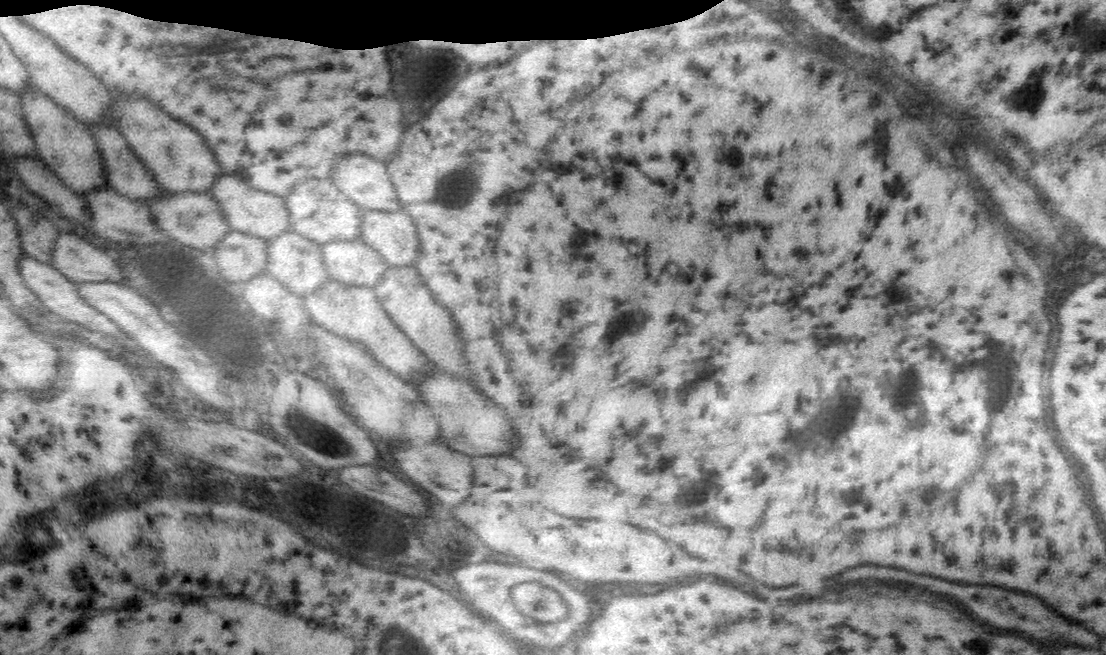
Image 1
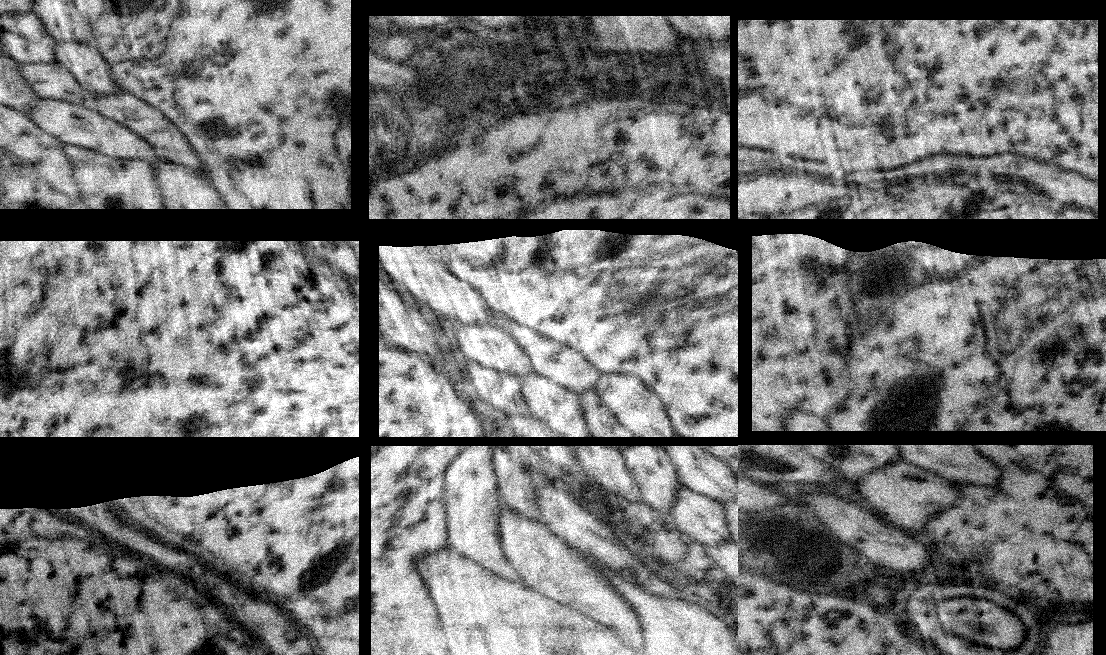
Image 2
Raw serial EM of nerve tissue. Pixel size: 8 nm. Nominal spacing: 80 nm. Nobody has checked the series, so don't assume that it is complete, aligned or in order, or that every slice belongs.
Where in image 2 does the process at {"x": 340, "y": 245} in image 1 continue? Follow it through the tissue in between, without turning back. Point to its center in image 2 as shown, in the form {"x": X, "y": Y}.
{"x": 49, "y": 82}

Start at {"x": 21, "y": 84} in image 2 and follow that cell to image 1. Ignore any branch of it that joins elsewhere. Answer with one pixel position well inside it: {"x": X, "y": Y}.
{"x": 292, "y": 261}

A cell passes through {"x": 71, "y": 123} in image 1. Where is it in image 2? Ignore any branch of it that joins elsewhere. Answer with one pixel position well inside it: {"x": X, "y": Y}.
{"x": 554, "y": 405}

